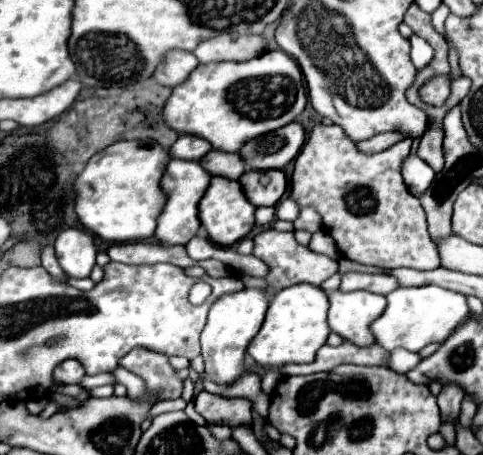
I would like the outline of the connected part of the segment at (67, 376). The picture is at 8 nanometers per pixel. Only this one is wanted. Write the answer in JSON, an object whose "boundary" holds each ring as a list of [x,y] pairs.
{"boundary":[[[74,359],[62,361],[54,369],[54,381],[58,381],[58,383],[78,383],[84,375],[86,375],[84,367],[78,361],[74,361]]]}

